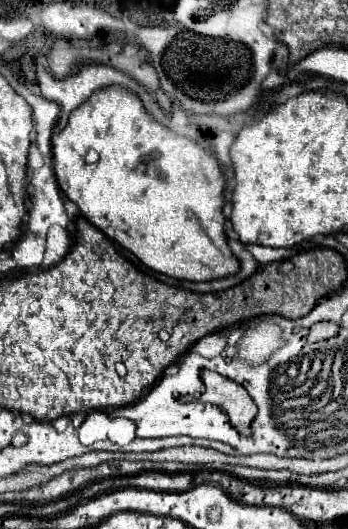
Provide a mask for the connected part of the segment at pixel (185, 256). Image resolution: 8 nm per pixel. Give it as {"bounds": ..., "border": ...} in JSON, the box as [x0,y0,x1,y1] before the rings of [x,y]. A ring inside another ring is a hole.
{"bounds":[52,87,240,281],"border":[[[120,87],[96,91],[92,99],[74,109],[68,125],[52,137],[52,155],[54,173],[66,197],[78,205],[80,213],[94,227],[132,251],[152,271],[186,281],[214,281],[240,271],[240,261],[228,245],[224,227],[226,219],[222,207],[226,177],[222,175],[218,159],[198,147],[192,139],[174,133],[152,119],[140,99],[130,91]],[[88,149],[94,149],[100,155],[96,165],[84,161]]]}

